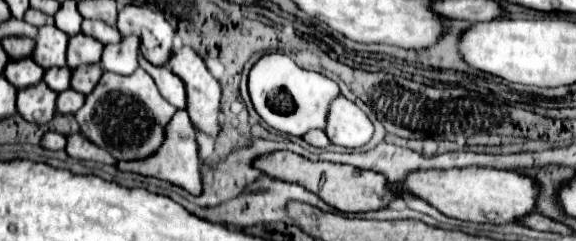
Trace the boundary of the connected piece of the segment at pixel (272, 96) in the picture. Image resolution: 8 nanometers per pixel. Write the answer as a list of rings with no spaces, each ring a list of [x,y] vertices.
[[[285,53],[263,55],[249,71],[249,95],[259,117],[273,129],[287,135],[303,135],[309,129],[323,129],[327,105],[339,95],[339,87],[329,77],[301,69]]]

